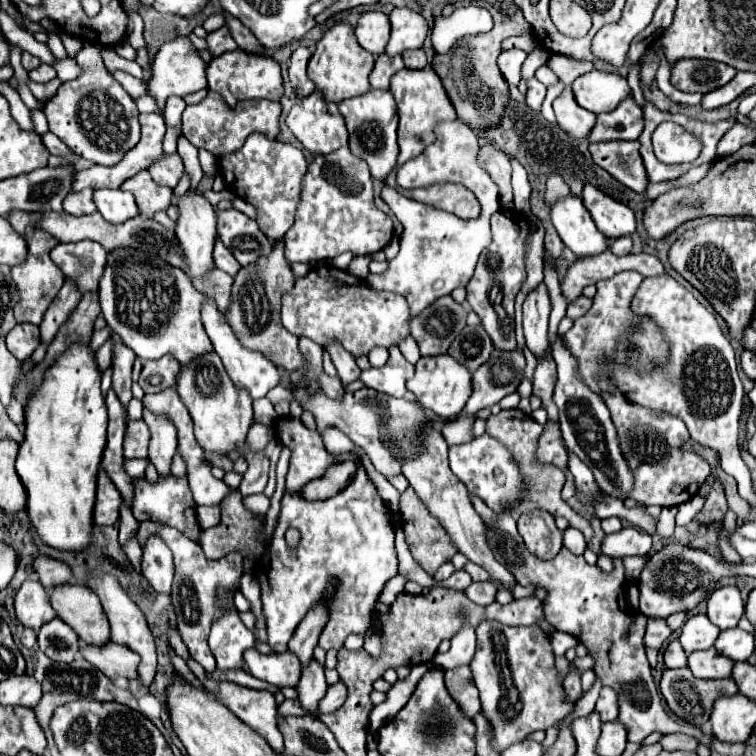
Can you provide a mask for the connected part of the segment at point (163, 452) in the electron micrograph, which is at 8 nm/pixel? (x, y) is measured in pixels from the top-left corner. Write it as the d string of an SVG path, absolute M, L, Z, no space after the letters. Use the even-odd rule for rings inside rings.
M144 408L144 422L150 428L148 460L156 466L158 474L170 474L170 462L176 452L176 428L168 416L154 414Z

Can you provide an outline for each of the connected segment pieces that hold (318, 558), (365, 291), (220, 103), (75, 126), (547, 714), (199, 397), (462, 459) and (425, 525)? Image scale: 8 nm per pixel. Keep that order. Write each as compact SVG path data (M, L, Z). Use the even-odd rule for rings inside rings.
M286 418L288 420L288 428L290 430L280 430L278 432L278 440L284 442L290 450L292 450L292 458L290 458L290 470L286 476L286 494L282 498L282 510L280 510L280 518L278 518L278 526L274 530L274 538L268 546L268 550L263 553L258 560L256 569L256 577L261 586L262 610L264 610L264 620L266 620L266 632L268 632L268 644L274 652L284 652L288 650L288 640L292 638L296 626L300 624L300 620L306 616L306 612L324 598L324 588L330 582L338 584L338 592L334 594L334 598L330 600L328 608L330 608L330 620L322 630L320 636L320 646L324 650L328 648L342 648L346 636L350 632L354 634L366 634L366 630L370 628L370 614L372 608L384 588L384 584L396 576L398 572L398 558L396 558L396 548L394 548L394 528L390 524L390 512L384 506L382 498L378 496L376 486L368 480L360 460L354 454L340 454L340 456L332 456L326 452L320 434L314 430L308 430L300 420L294 418ZM344 460L352 460L356 464L356 474L352 478L352 484L348 484L342 492L338 492L336 496L328 498L328 500L318 500L318 502L308 502L302 500L298 494L302 490L302 486L314 478L322 478L328 470L330 464L336 462L344 462ZM288 528L296 528L300 530L300 542L296 546L296 550L292 552L294 556L290 556L290 548L284 540L284 532Z
M326 264L312 268L308 272L308 276L302 276L296 280L292 290L284 292L282 324L294 336L298 336L298 338L306 336L322 348L326 348L328 344L338 340L350 354L354 354L354 358L368 356L368 352L376 346L382 346L382 348L398 346L402 340L406 340L410 336L410 312L408 312L404 296L400 296L396 292L388 292L388 290L374 290L362 278Z
M208 92L208 96L200 104L186 106L186 110L182 114L182 134L196 148L204 148L204 150L212 152L216 158L220 158L222 154L240 150L244 146L248 134L252 134L252 132L266 134L268 138L274 140L280 130L278 128L280 112L282 112L280 104L272 102L272 100L242 100L232 110L232 108L224 106L224 100L220 98L220 94Z
M84 42L82 50L76 56L76 62L82 66L80 78L64 82L58 92L46 102L44 114L54 132L74 154L92 160L102 166L118 164L128 150L132 150L140 140L138 108L130 94L116 82L100 58L101 46Z
M484 620L476 628L476 636L476 654L470 668L474 684L480 690L482 710L494 728L492 744L500 752L536 730L550 728L572 712L574 705L566 700L566 692L560 684L550 638L540 626L514 628L496 620Z
M212 352L188 366L182 366L176 390L194 420L194 434L204 450L216 454L234 454L244 446L252 424L252 400L244 390L238 390L232 384L218 354Z
M482 434L468 444L450 446L450 468L466 484L468 492L482 498L494 512L502 512L516 504L520 500L520 492L524 490L524 476L520 474L512 452L490 434Z
M412 488L400 494L398 506L408 550L424 570L436 570L444 560L448 560L448 554L456 554L448 532L426 510L420 498L416 498Z

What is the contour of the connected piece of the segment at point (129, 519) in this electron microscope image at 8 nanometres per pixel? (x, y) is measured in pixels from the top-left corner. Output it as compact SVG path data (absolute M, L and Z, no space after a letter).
M122 502L122 508L120 508L120 544L124 544L134 534L134 530L138 530L138 522L132 516L130 506L126 502Z

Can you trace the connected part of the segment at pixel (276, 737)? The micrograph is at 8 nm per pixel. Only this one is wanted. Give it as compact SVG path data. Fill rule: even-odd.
M189 659L187 664L195 676L206 684L206 688L208 688L210 692L214 692L214 694L224 702L224 706L230 708L230 712L234 712L244 724L248 724L252 730L256 730L260 736L264 736L266 742L268 742L278 754L282 754L284 744L282 744L282 734L280 734L280 730L278 730L278 704L272 692L268 692L268 690L252 690L252 688L246 688L246 686L240 686L240 684L234 684L234 682L229 681L215 682L214 679L206 677L204 668L195 660Z

